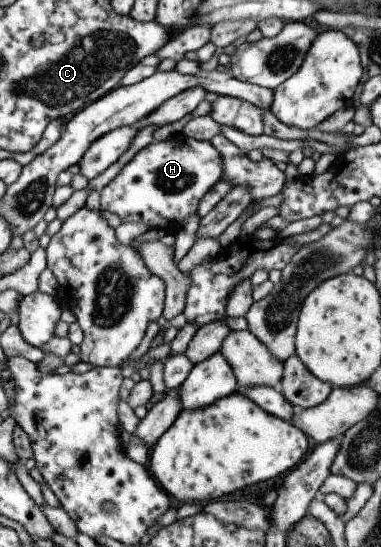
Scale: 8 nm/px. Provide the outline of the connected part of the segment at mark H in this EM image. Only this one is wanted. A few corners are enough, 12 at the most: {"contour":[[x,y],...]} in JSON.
{"contour":[[209,140],[141,148],[99,192],[100,209],[177,228],[220,181]]}

